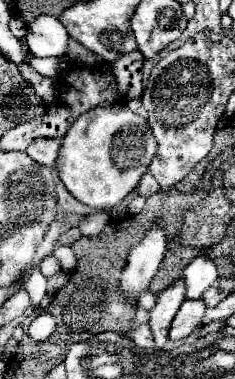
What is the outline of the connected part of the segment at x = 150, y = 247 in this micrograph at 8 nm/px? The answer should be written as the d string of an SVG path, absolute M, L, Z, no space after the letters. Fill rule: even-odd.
M153 224L143 240L133 246L127 254L127 264L121 274L121 292L137 304L137 298L143 290L149 290L151 280L155 278L161 260L167 252L167 234L159 224Z

